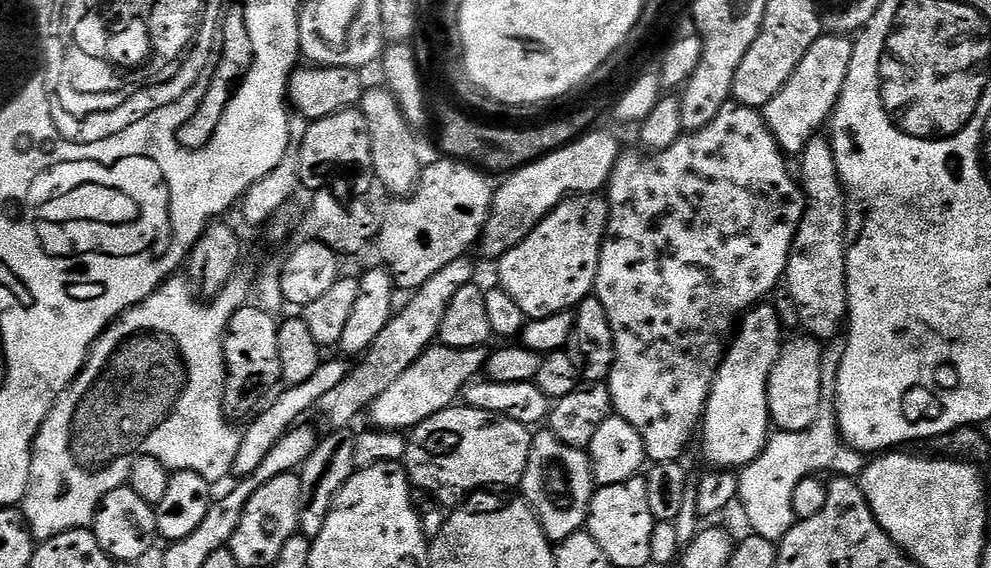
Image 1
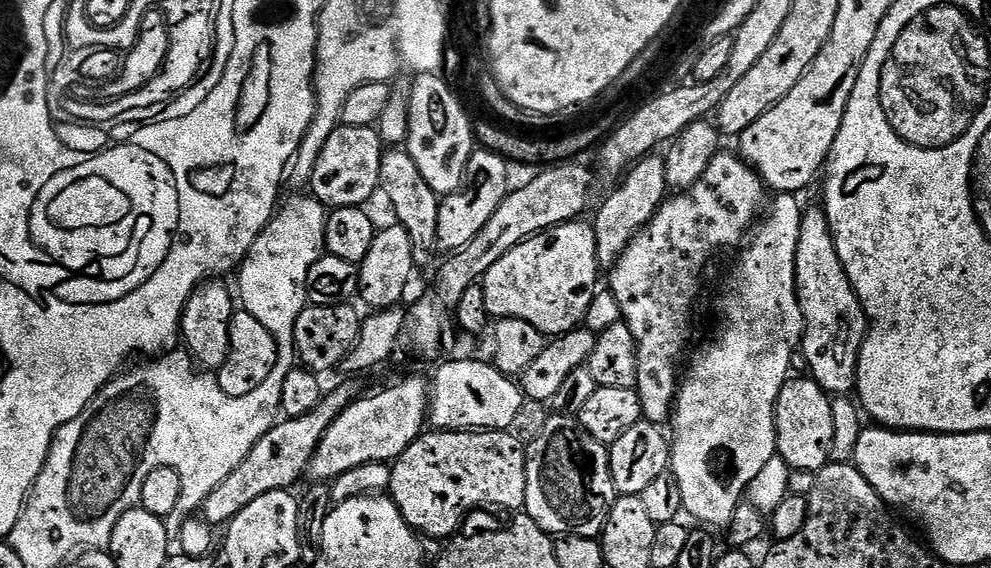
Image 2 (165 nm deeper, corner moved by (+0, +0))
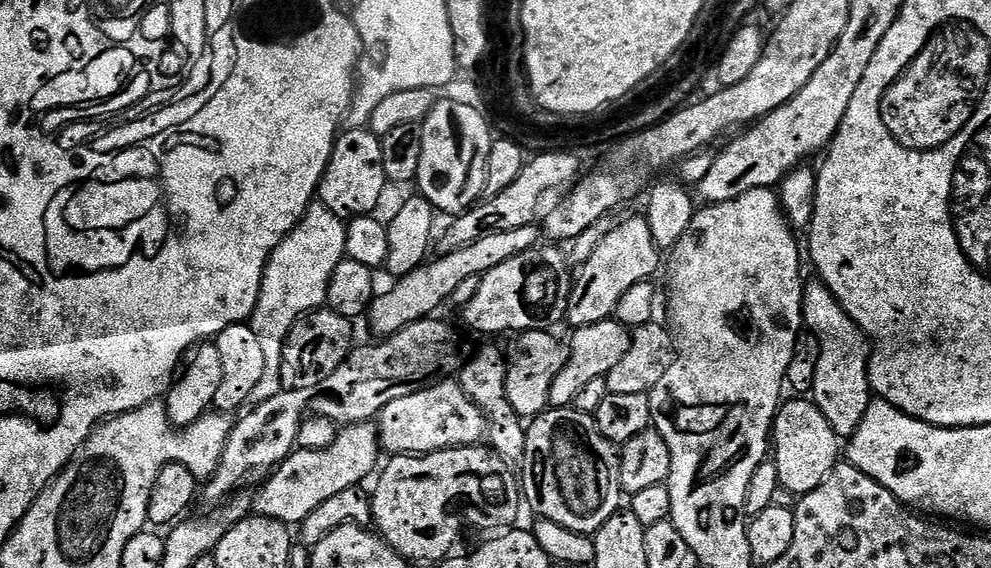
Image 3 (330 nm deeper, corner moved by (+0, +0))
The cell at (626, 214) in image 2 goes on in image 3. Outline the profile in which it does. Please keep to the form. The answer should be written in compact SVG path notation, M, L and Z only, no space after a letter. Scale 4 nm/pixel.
M640 215L619 221L616 228L604 236L586 263L581 265L581 274L577 275L568 300L567 323L577 329L609 319L622 296L638 282L655 277L659 266L661 269L662 252L656 247L647 217Z

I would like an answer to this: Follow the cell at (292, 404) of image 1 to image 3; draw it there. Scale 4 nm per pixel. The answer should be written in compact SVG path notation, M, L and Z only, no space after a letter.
M527 224L526 226L518 226L518 230L510 230L506 234L486 234L486 238L478 238L478 242L470 242L470 246L462 246L453 252L446 252L435 258L429 259L420 265L410 274L399 277L395 281L393 288L388 288L373 296L372 305L368 307L366 313L366 321L372 327L373 337L387 338L398 334L406 326L410 326L419 320L429 319L433 315L435 308L440 308L445 303L451 301L454 290L458 290L458 285L466 282L466 278L482 277L490 270L494 270L494 266L502 266L502 262L506 262L510 258L514 258L523 252L533 251L541 243L542 232L536 224Z

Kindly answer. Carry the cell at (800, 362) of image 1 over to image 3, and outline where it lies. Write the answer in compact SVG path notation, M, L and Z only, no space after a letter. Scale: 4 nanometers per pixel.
M785 399L776 410L776 418L772 422L771 447L774 449L774 463L778 470L780 486L790 490L797 498L805 496L810 490L822 486L822 482L834 470L842 456L842 440L826 422L822 410L811 399L788 400Z

